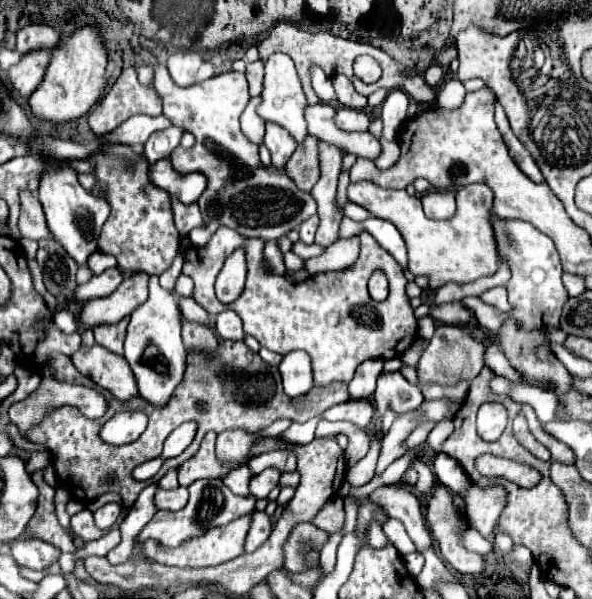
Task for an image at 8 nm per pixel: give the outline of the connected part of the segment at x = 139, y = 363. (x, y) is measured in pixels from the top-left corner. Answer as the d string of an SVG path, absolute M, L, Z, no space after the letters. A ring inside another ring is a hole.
M150 276L150 294L144 304L140 304L128 322L124 358L130 364L130 370L136 378L140 394L152 404L164 404L172 396L172 390L178 386L184 374L186 348L180 338L180 310L176 298L158 284L158 276Z

